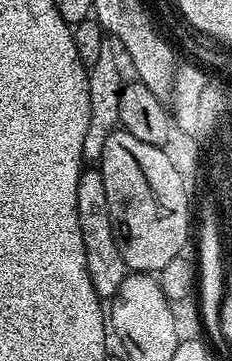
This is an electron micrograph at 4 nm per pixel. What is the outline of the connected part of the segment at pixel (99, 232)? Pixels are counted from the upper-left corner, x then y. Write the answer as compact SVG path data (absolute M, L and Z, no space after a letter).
M83 168L80 183L76 187L76 215L80 219L80 239L84 239L84 255L88 259L88 279L92 279L92 287L98 297L114 298L128 270L120 255L120 247L116 247L101 168Z

